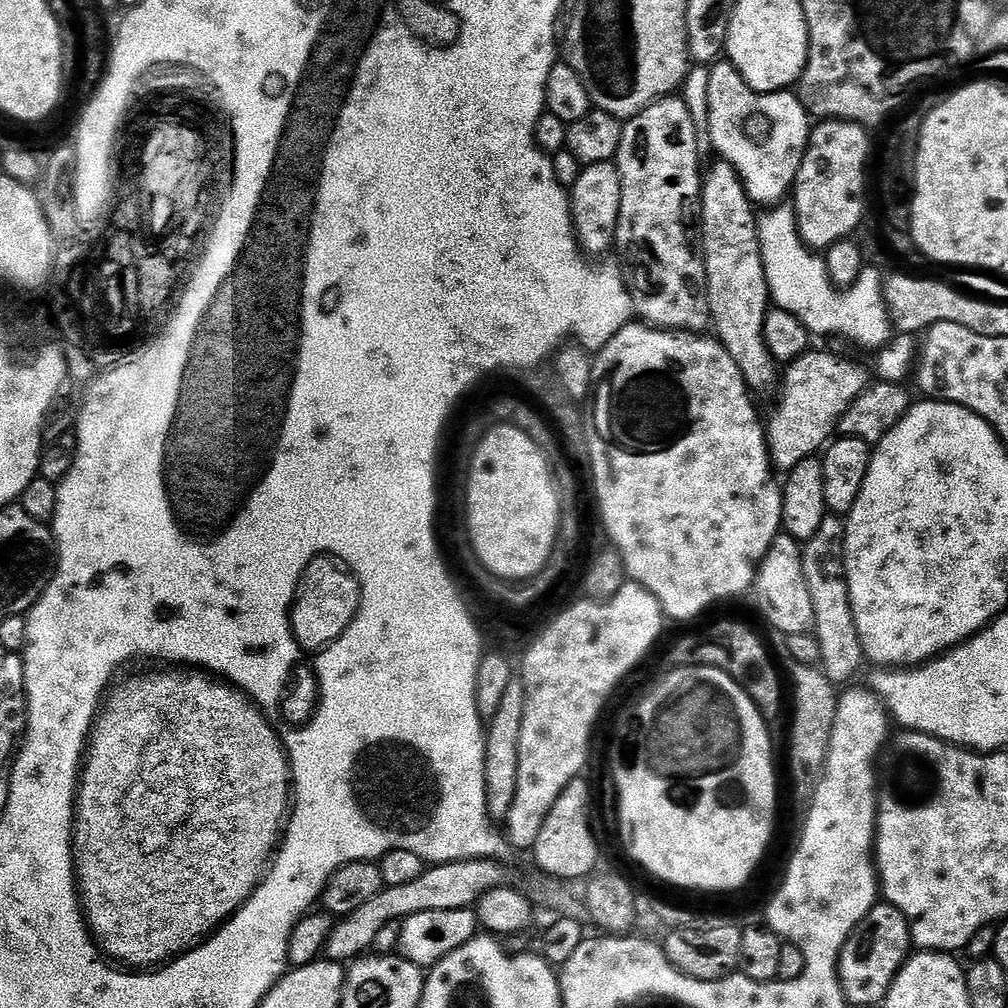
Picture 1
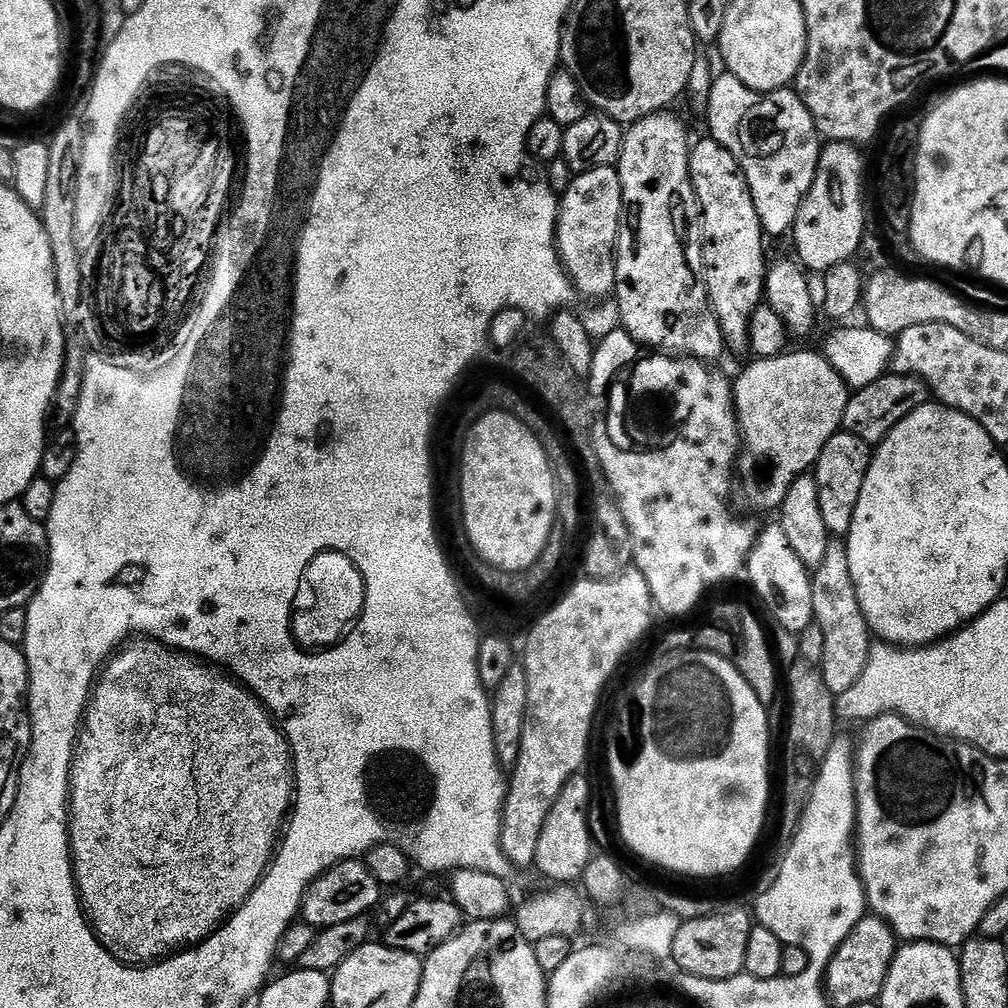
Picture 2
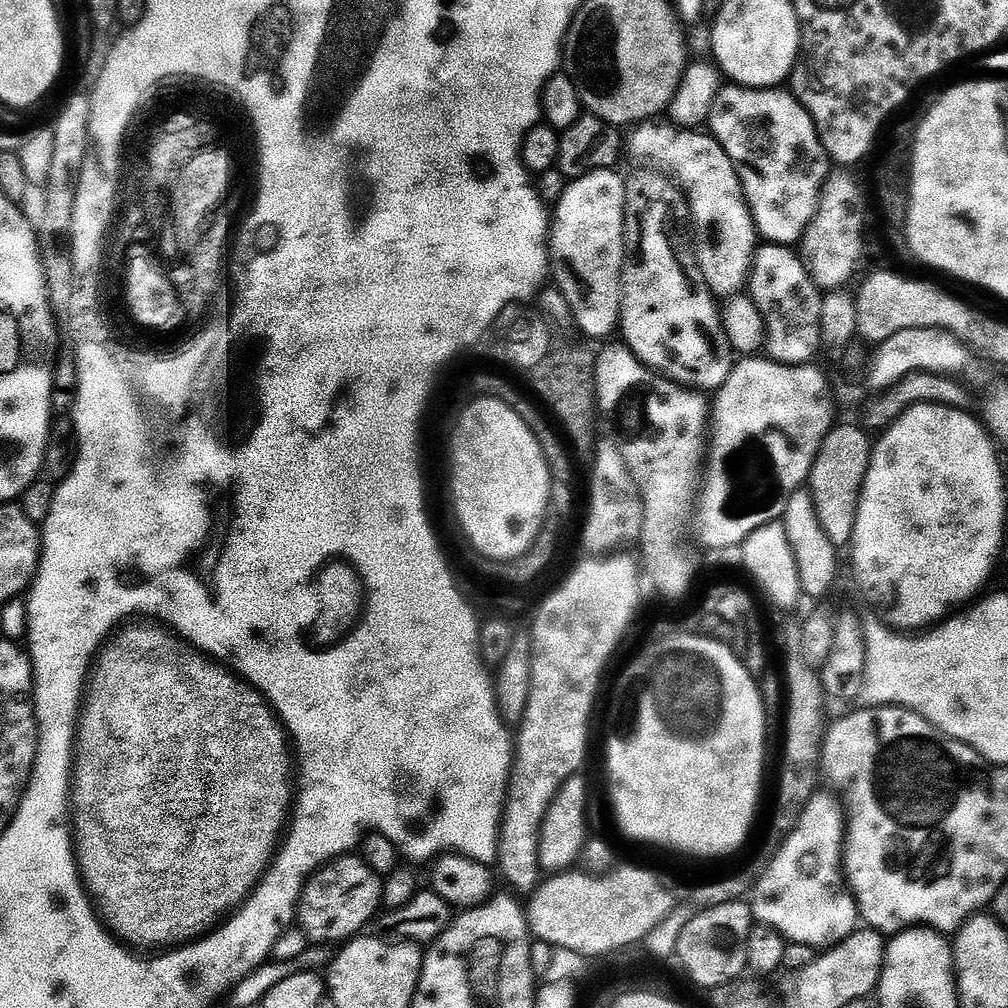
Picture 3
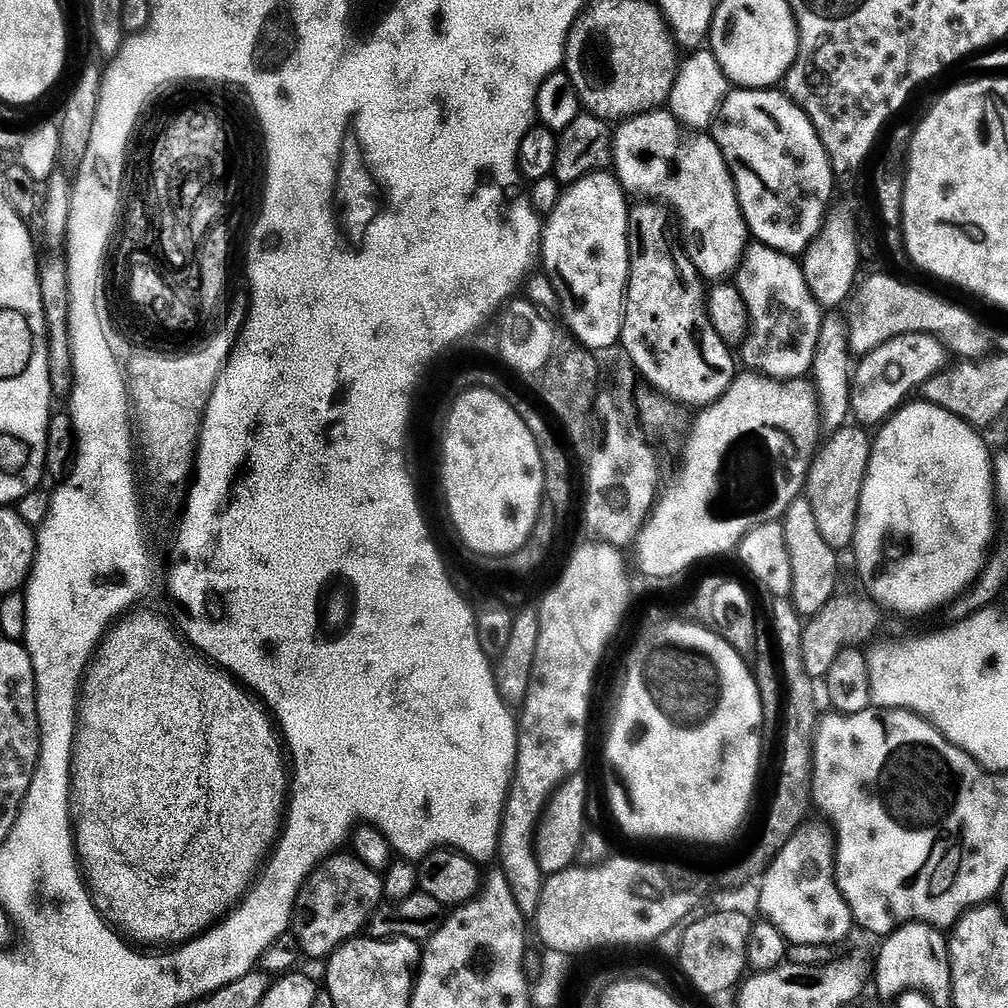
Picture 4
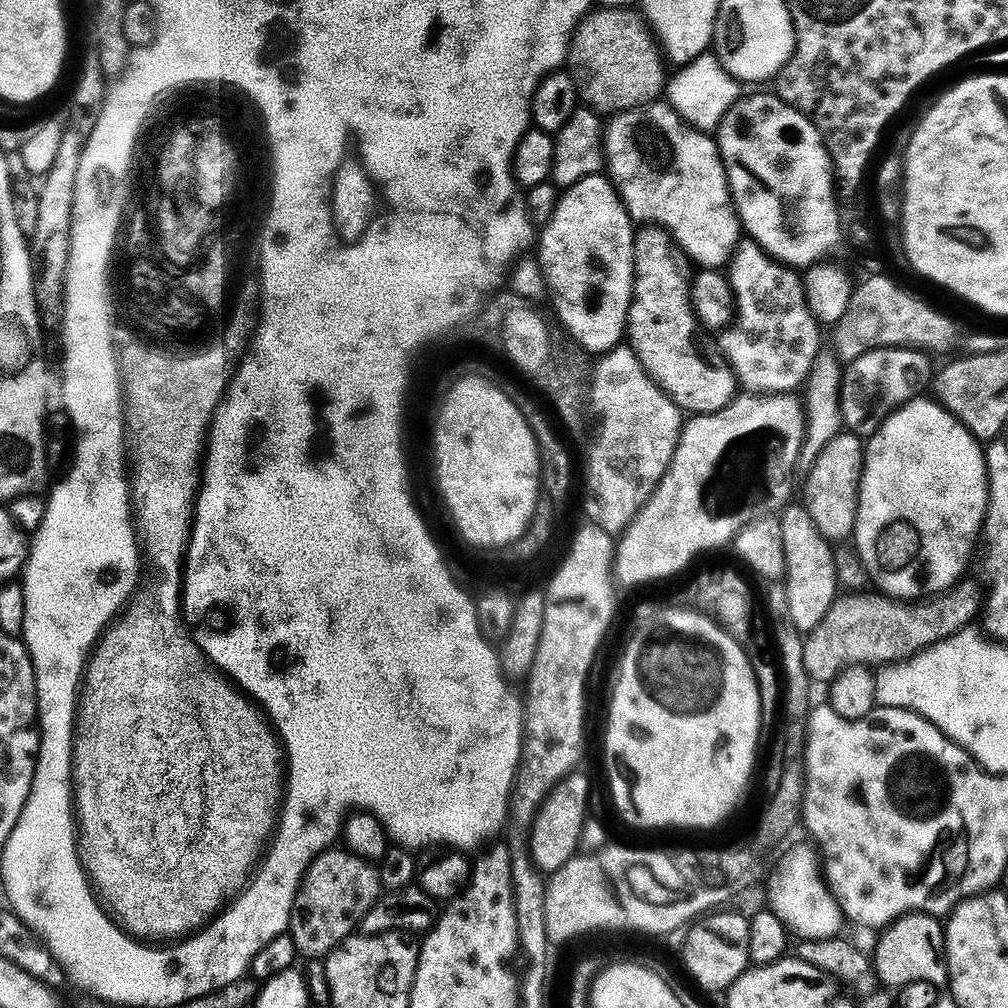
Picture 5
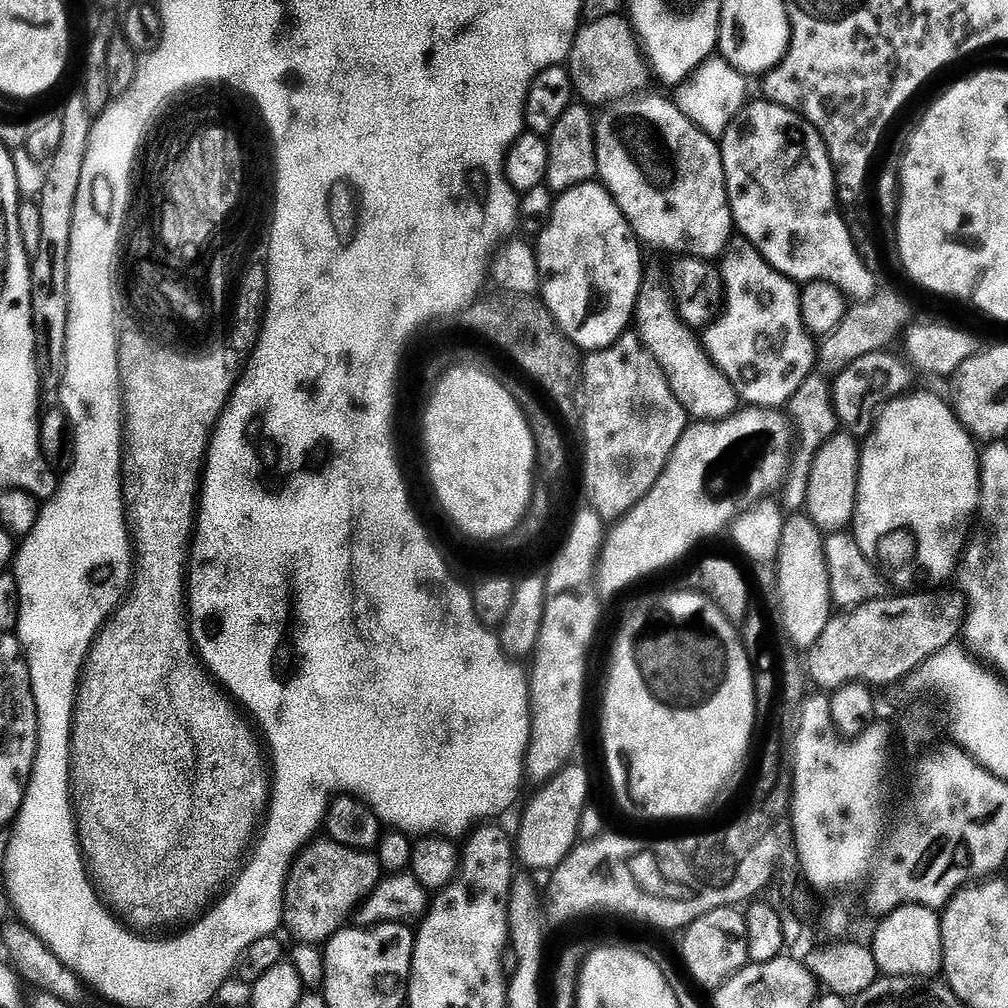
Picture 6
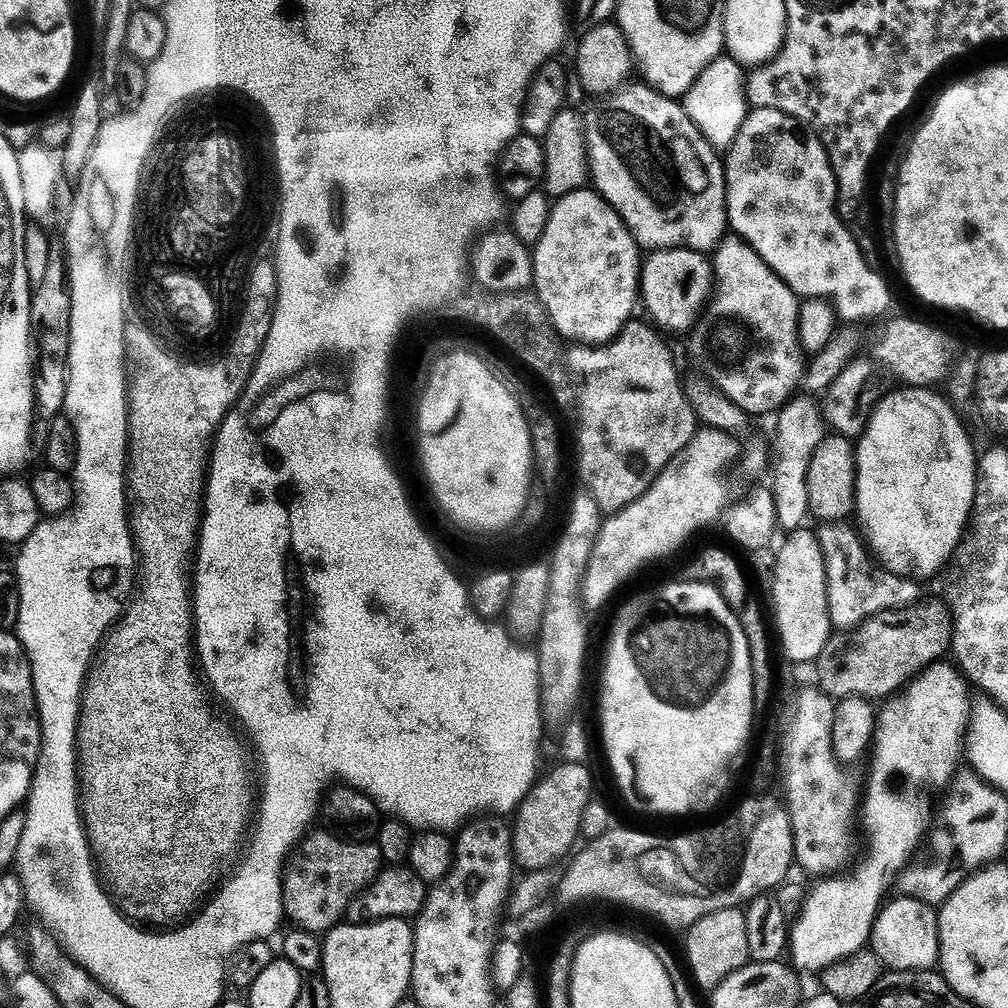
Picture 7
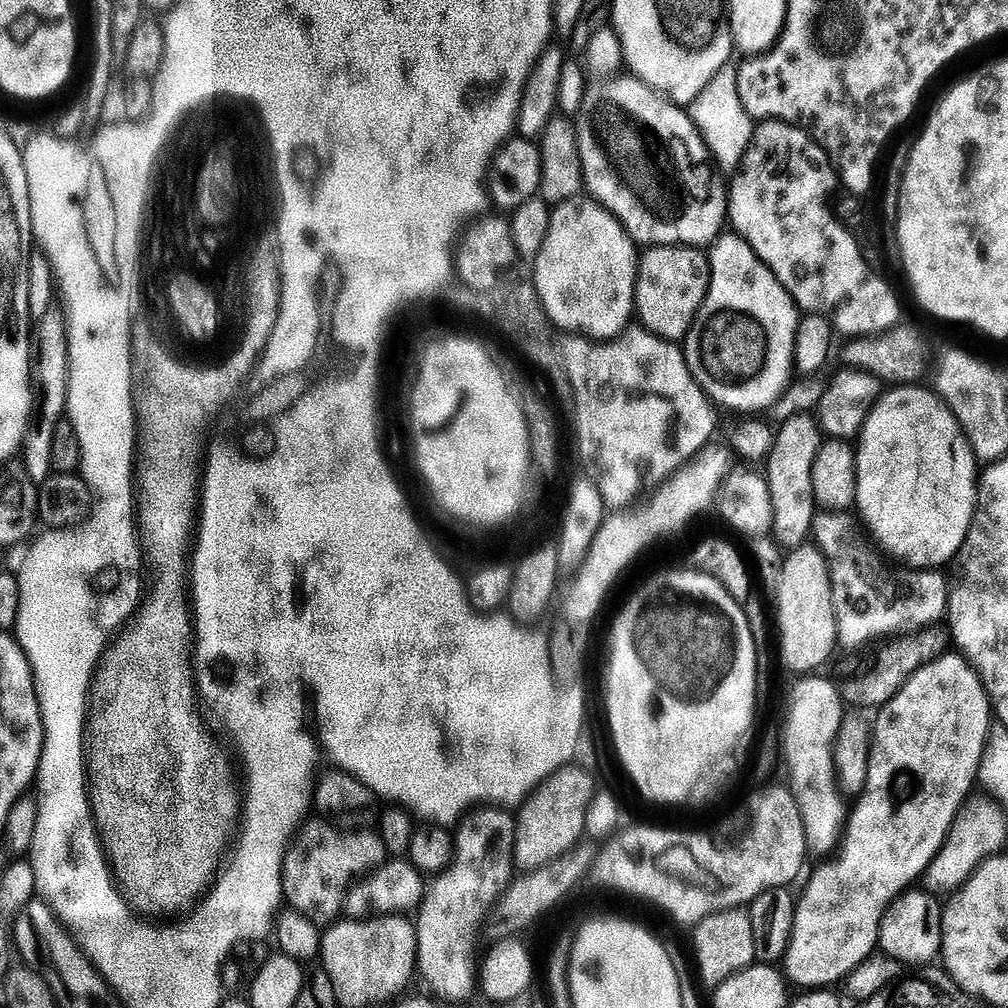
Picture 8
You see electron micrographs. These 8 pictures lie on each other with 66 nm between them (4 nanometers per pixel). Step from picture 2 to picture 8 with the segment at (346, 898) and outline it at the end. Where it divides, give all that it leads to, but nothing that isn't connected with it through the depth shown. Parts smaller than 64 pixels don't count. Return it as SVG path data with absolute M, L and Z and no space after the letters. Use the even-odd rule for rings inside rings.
M316 818L316 821L305 823L298 835L291 841L284 854L283 899L291 911L306 917L307 920L321 926L331 926L341 919L344 900L353 885L361 878L380 868L389 859L379 835L372 830L341 830L331 822Z

